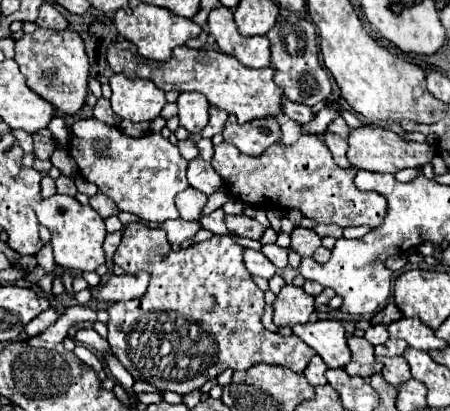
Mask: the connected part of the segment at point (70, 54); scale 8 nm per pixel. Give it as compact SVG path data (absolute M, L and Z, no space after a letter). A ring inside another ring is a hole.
M36 29L32 35L22 35L16 41L16 63L24 73L28 87L50 101L60 113L76 115L80 111L88 93L90 63L84 51L84 41L76 31Z

